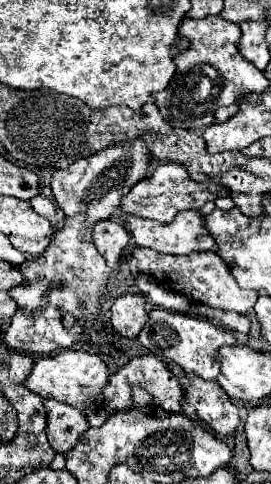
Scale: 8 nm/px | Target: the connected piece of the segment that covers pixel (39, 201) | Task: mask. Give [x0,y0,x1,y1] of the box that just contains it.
[31,195,57,217]

